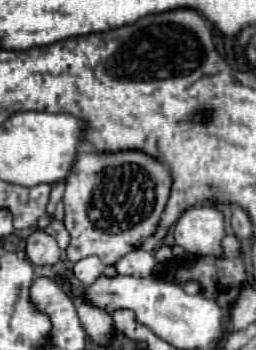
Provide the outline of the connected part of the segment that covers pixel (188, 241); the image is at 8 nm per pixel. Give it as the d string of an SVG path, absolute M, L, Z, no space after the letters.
M191 207L187 209L175 225L175 243L183 247L191 255L221 255L221 239L225 235L225 219L223 213L215 207Z

